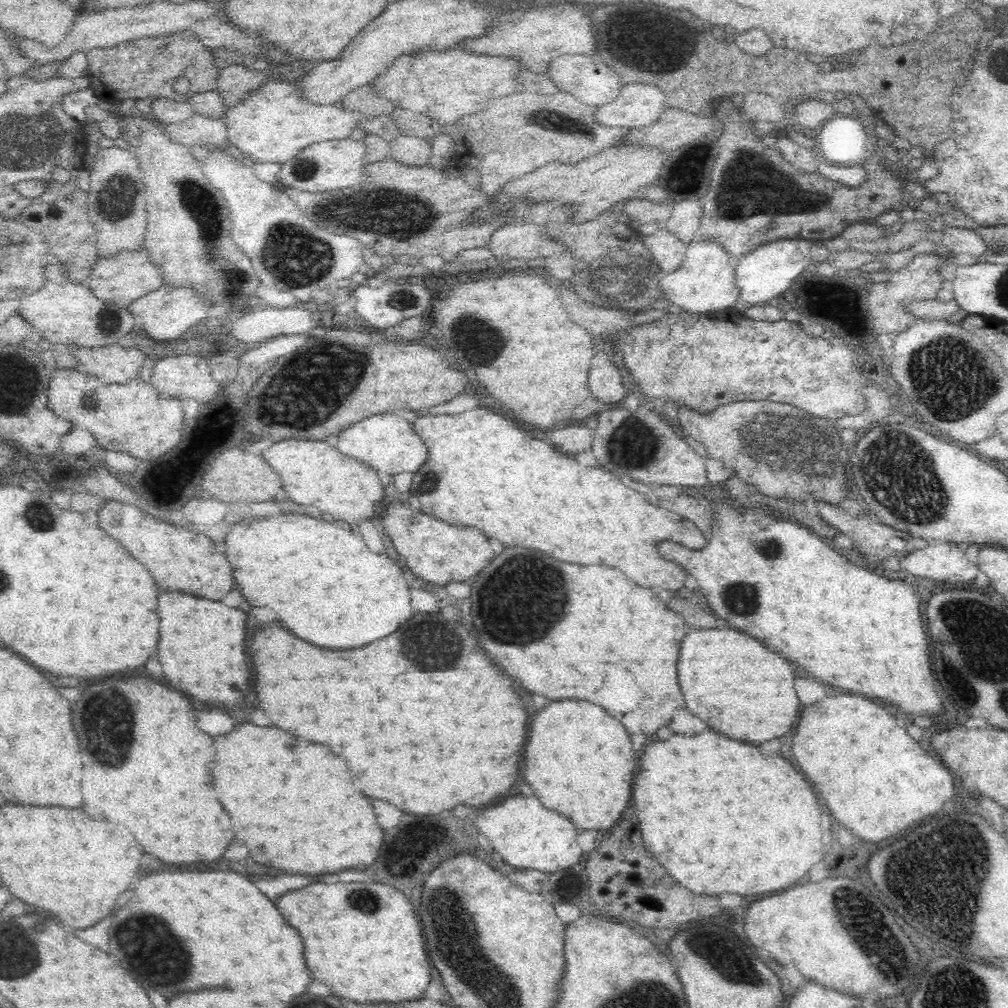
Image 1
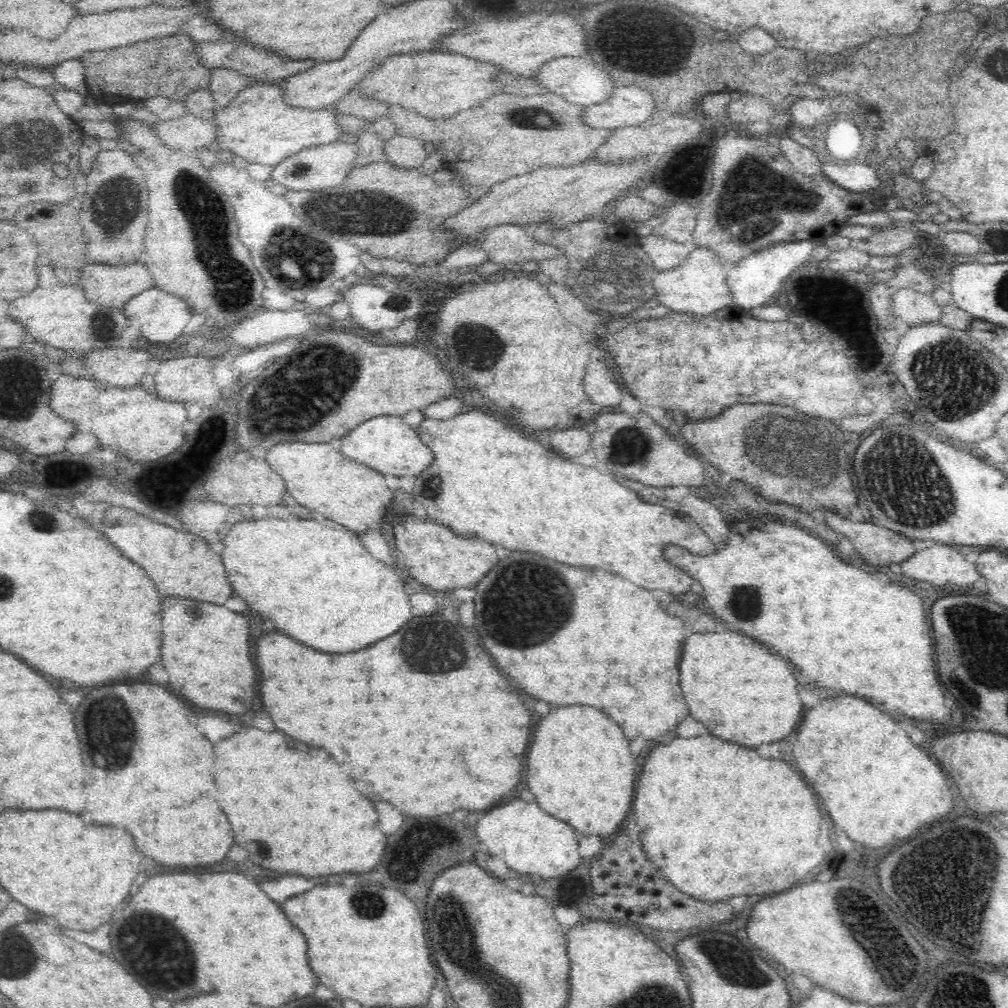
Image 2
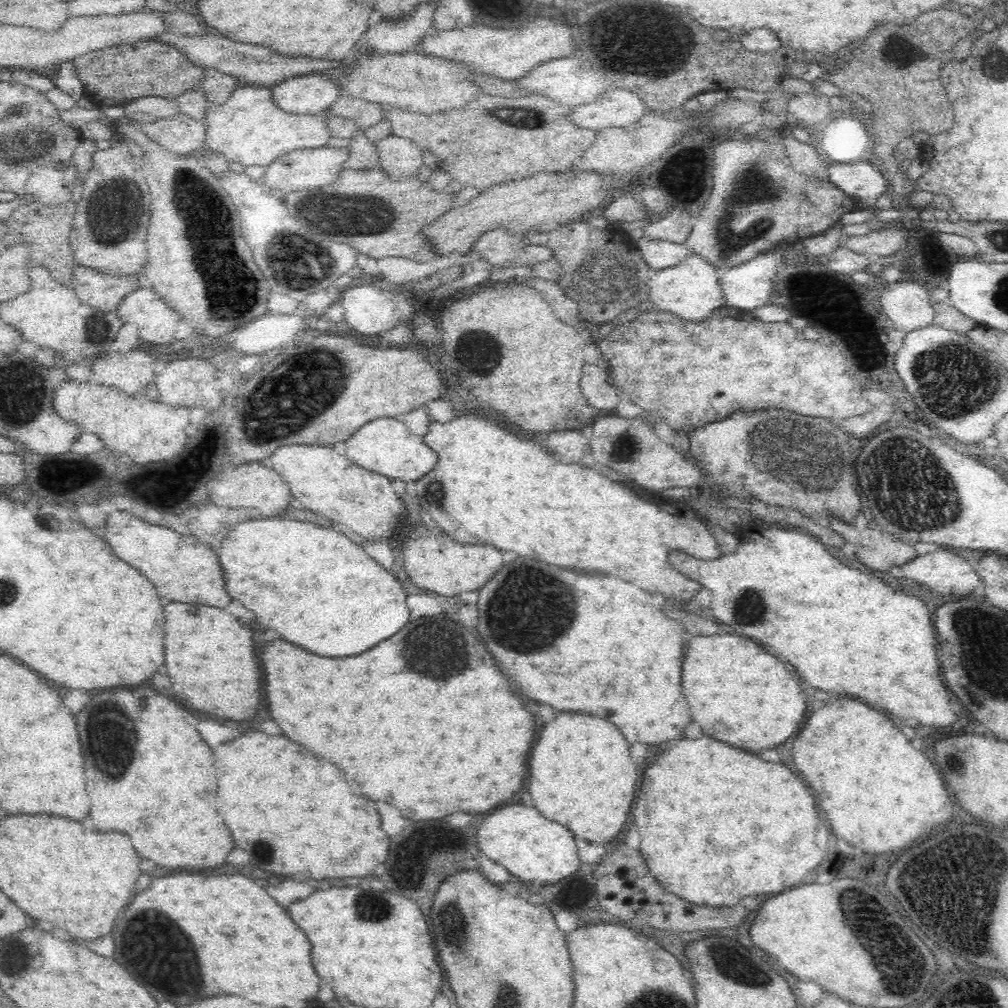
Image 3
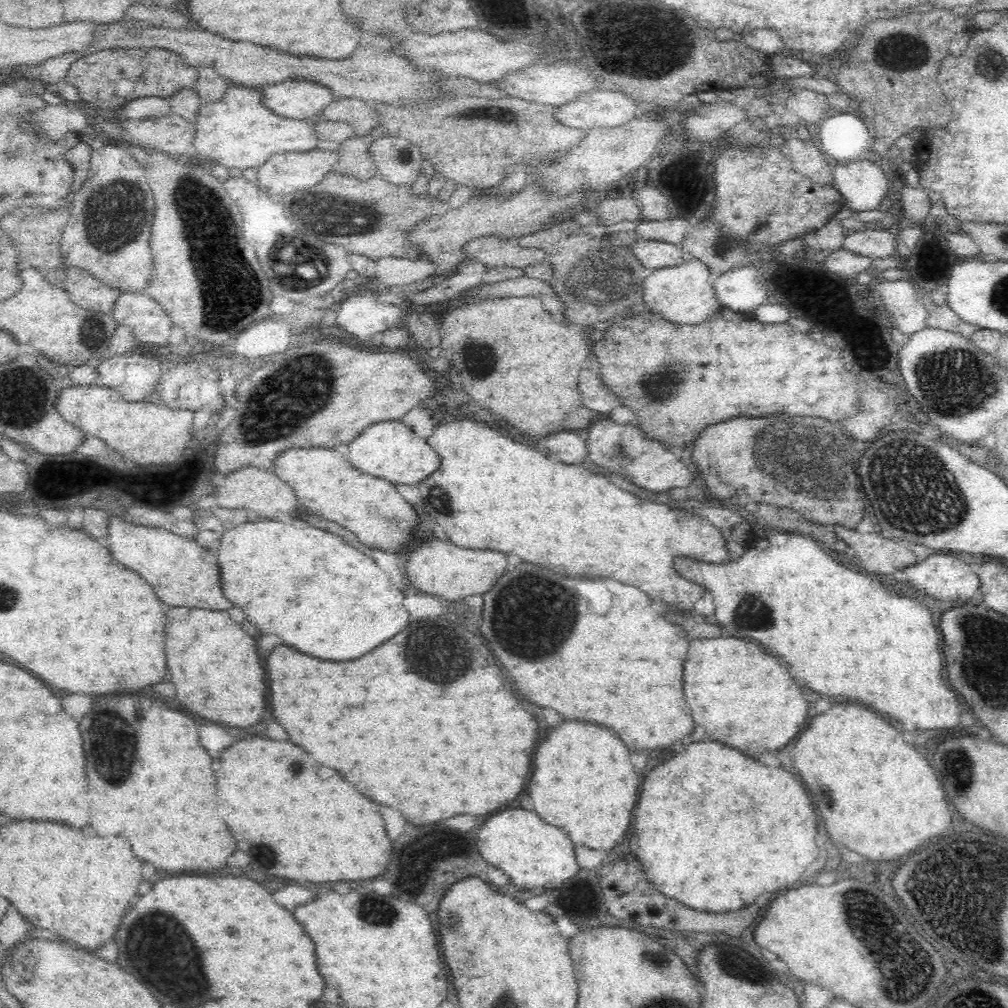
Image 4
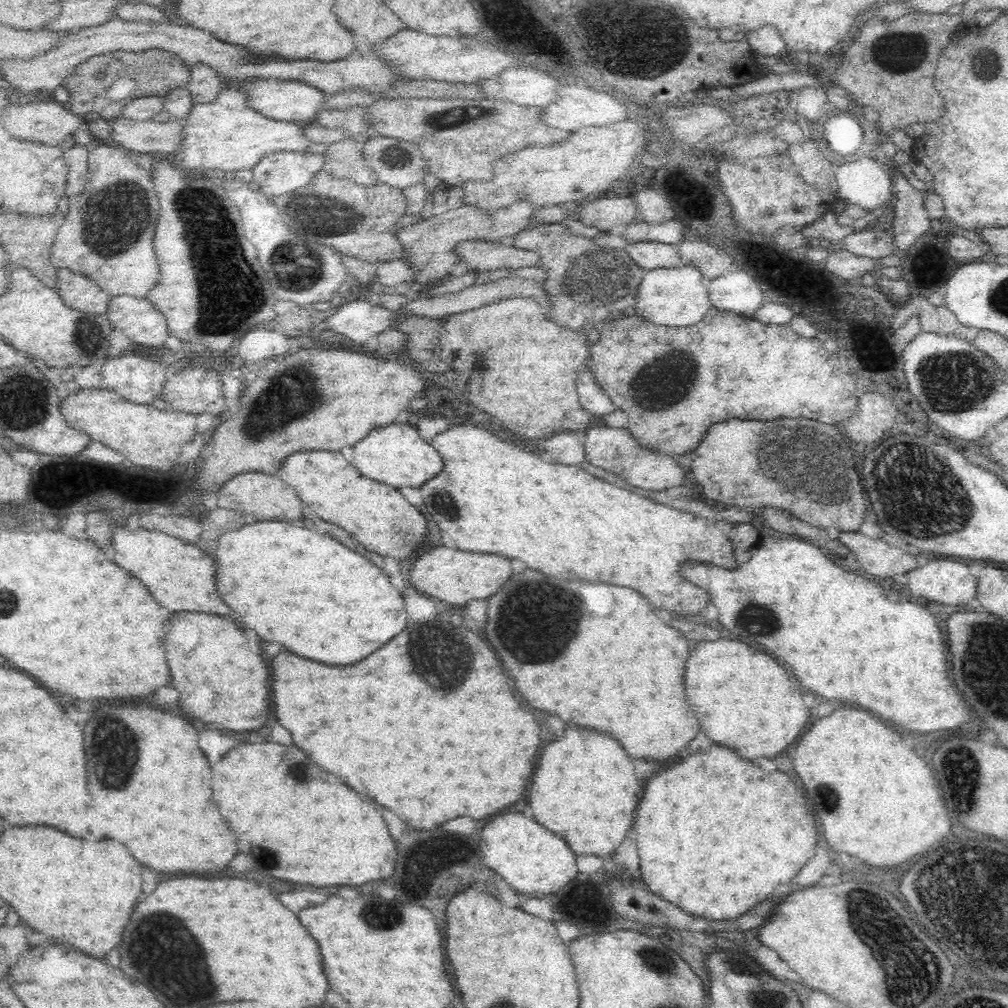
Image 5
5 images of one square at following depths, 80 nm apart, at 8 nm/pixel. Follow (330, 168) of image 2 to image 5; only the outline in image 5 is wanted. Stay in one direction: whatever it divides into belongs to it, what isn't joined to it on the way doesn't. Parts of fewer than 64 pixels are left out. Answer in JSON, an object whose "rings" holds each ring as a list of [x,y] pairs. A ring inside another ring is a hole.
{"rings":[[[272,152],[253,168],[251,184],[270,198],[294,193],[308,186],[322,171],[326,155],[321,153]]]}

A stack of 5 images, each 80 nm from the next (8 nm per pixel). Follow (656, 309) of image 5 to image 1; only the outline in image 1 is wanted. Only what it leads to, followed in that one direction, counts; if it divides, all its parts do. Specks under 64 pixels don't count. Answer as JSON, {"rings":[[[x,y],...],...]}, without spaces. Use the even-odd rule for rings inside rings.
{"rings":[[[702,240],[690,242],[682,266],[672,274],[661,274],[656,282],[658,292],[666,292],[666,298],[683,310],[699,314],[715,314],[717,311],[732,310],[738,300],[738,286],[734,275],[734,262],[720,242]]]}

